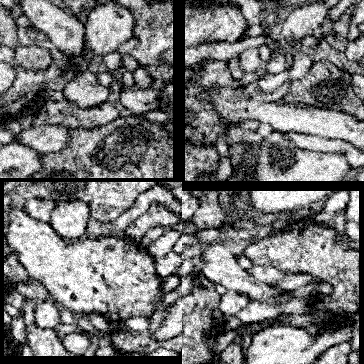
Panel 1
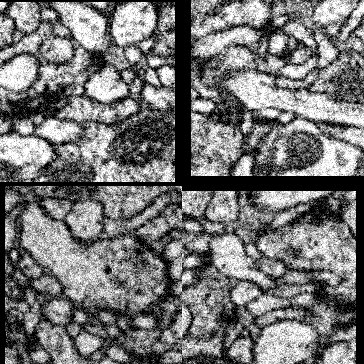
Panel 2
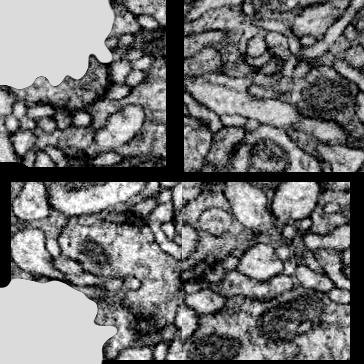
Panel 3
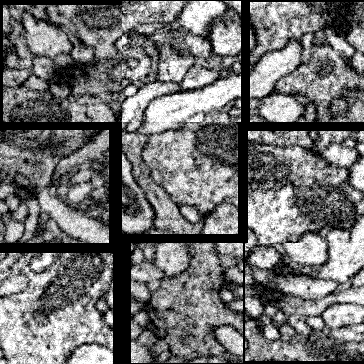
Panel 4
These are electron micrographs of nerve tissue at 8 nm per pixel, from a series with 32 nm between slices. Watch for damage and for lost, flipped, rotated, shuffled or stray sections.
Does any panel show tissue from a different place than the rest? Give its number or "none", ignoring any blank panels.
none

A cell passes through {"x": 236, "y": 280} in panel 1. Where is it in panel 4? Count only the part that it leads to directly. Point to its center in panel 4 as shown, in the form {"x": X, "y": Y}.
{"x": 171, "y": 257}

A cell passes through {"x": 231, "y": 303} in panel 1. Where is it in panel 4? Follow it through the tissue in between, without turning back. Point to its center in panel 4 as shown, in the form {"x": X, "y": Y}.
{"x": 138, "y": 292}

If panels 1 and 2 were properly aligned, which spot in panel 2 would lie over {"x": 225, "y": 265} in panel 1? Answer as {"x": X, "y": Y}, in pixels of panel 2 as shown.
{"x": 237, "y": 257}

